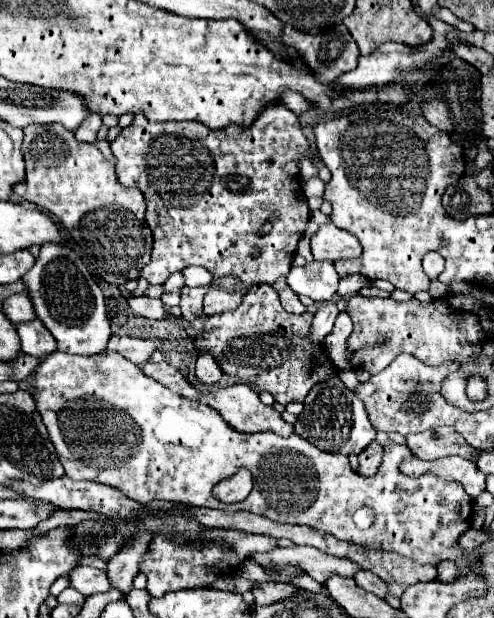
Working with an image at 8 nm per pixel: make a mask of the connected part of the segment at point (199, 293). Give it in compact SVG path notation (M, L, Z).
M204 285L204 287L182 287L182 299L180 299L180 309L182 309L182 317L186 321L194 321L196 317L202 315L202 299L208 293L208 289L212 289L212 285Z

